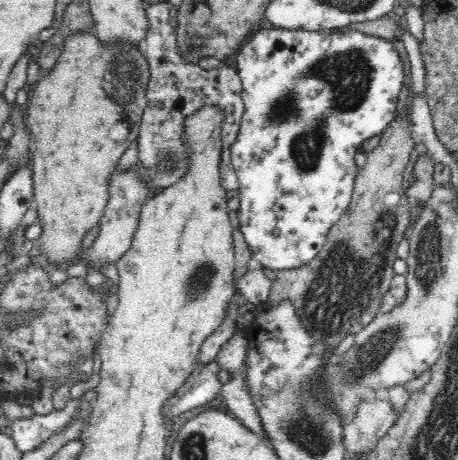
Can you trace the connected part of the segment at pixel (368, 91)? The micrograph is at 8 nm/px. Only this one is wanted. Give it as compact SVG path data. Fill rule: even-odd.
M263 23L259 28L242 41L236 51L235 70L241 79L242 99L244 102L244 115L240 123L240 133L234 144L230 146L232 165L235 167L239 186L240 207L238 219L239 229L244 234L246 242L252 252L252 262L266 269L290 270L304 267L315 261L318 253L323 249L324 243L330 234L331 228L339 221L348 209L352 192L355 186L358 165L356 165L356 153L361 151L361 145L366 139L374 135L380 135L388 122L392 122L398 107L398 96L403 84L406 83L408 63L404 58L401 45L383 37L376 37L368 32L352 28L286 28L286 26L272 26Z

